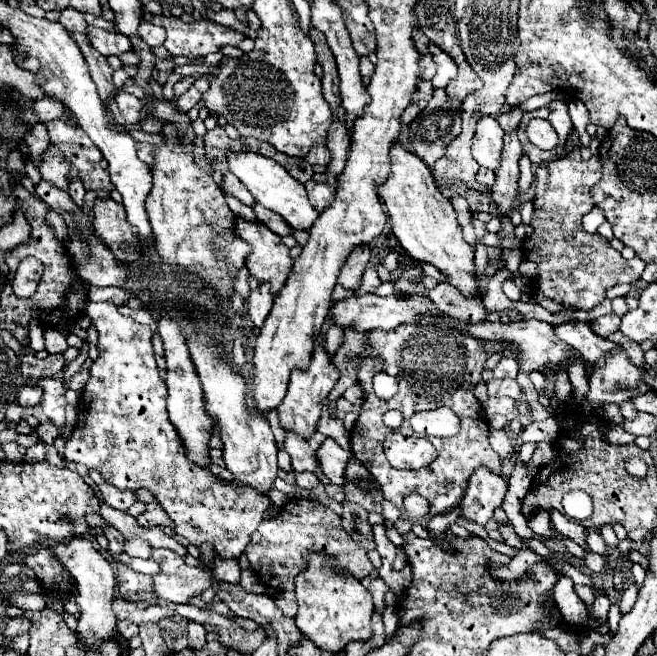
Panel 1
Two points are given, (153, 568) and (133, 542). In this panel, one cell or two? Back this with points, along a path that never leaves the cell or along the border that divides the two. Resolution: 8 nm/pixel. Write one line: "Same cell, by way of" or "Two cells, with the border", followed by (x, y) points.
Two cells, with the border (124, 552), (126, 552), (130, 557), (133, 558), (152, 558)

